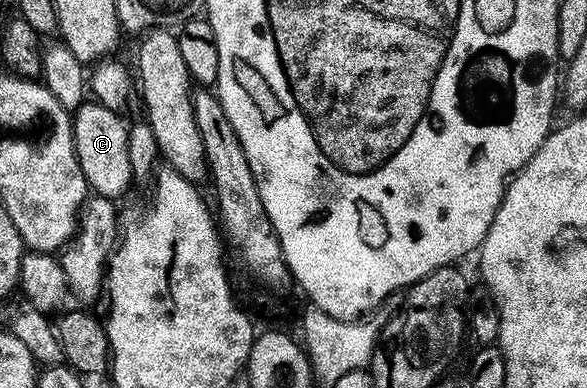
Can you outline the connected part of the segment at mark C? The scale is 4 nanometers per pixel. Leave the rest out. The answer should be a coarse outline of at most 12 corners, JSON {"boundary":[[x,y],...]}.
{"boundary":[[85,100],[71,115],[76,159],[97,195],[127,192],[129,127]]}

